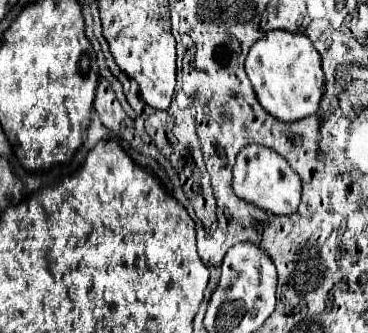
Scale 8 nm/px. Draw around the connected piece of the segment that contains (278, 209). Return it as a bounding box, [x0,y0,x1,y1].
[232,143,302,215]

